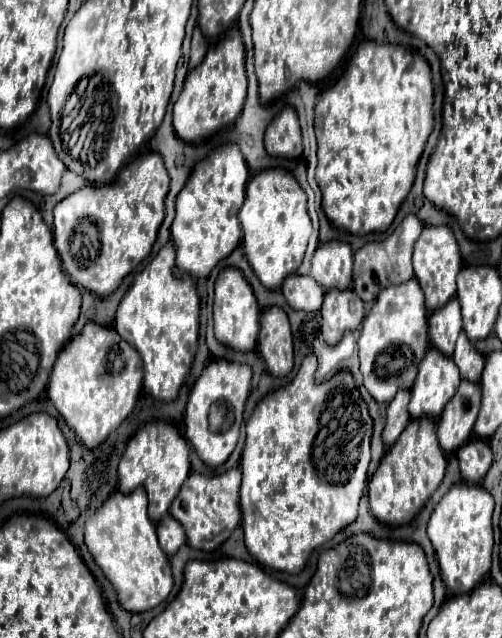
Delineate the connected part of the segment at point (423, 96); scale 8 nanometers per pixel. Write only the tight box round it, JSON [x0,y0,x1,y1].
[315,41,433,235]

